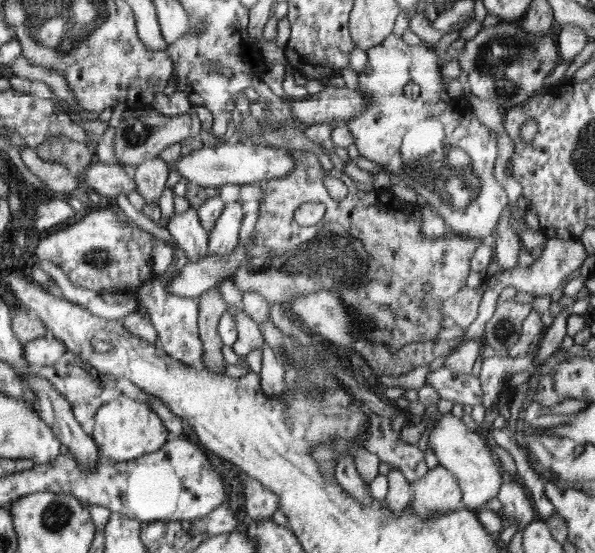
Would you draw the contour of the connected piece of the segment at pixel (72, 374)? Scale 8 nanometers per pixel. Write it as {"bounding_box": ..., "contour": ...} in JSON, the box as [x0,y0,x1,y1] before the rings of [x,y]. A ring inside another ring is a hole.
{"bounding_box":[25,362,103,436],"contour":[[[65,362],[34,371],[27,366],[25,371],[47,378],[66,398],[66,402],[70,403],[73,415],[76,416],[76,420],[84,428],[86,434],[92,436],[94,417],[103,404],[100,399],[103,388],[97,380],[81,367]]]}

